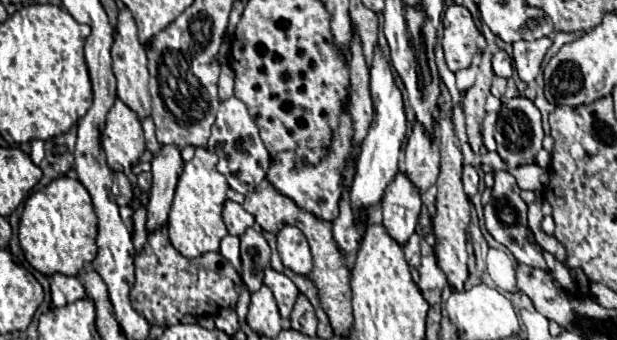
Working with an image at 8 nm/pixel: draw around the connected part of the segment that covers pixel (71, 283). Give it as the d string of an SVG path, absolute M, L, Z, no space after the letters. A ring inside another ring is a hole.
M54 274L50 280L50 294L54 306L66 306L84 298L84 286L76 276Z

